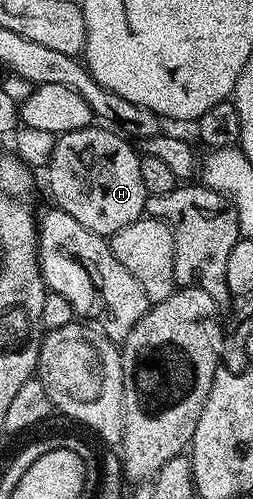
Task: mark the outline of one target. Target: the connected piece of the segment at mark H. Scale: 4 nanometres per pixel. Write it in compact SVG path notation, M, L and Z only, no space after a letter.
M105 126L72 130L57 137L48 165L53 203L72 214L80 226L103 238L115 236L124 226L143 219L148 193L144 178L140 178L140 156L134 148L126 137Z

